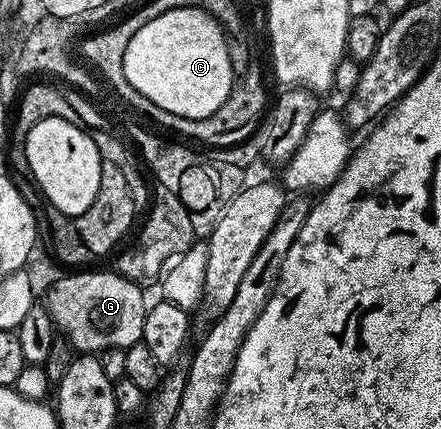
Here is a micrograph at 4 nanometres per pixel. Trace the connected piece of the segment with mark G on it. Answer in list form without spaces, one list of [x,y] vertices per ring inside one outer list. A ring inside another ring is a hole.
[[[81,269],[65,276],[49,291],[47,306],[54,328],[63,334],[77,353],[100,353],[112,347],[126,348],[141,342],[147,310],[145,295],[138,284],[117,274],[116,270]]]

